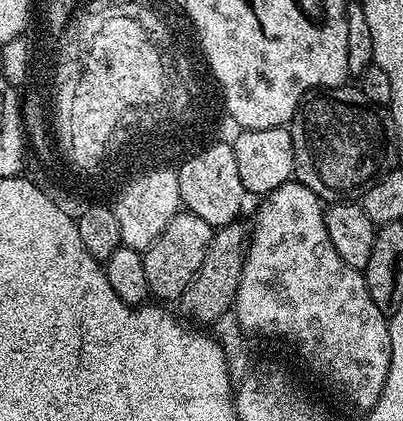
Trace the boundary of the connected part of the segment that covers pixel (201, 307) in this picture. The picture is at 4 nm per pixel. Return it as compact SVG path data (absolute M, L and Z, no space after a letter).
M237 221L213 230L210 249L206 249L206 261L202 261L202 269L198 269L194 281L190 281L190 285L178 300L179 306L184 306L185 313L200 323L212 323L215 319L222 318L227 311L229 314L233 310L250 238L249 228L242 224L243 222Z

